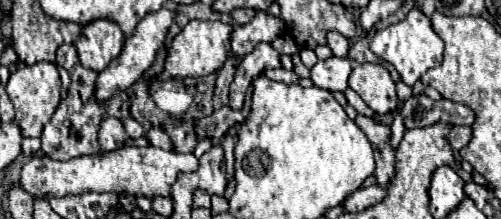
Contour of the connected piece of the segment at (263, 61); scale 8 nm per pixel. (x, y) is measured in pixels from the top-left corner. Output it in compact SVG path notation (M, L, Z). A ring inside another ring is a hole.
M260 43L254 47L252 53L248 53L240 65L236 67L234 81L230 85L230 107L242 109L246 89L250 87L252 79L258 77L264 69L276 69L280 67L280 55L270 43Z

